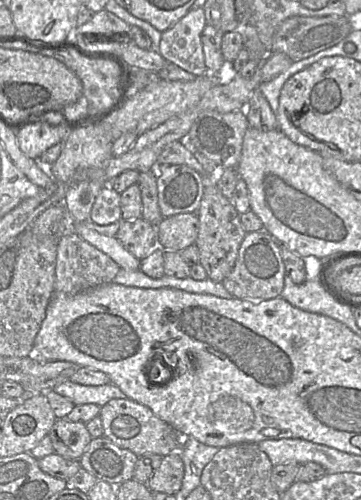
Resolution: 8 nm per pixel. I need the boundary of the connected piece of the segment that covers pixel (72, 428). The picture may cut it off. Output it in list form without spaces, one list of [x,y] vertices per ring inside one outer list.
[[[67,418],[56,419],[49,437],[54,453],[71,460],[79,460],[92,439],[86,423],[69,421]]]

